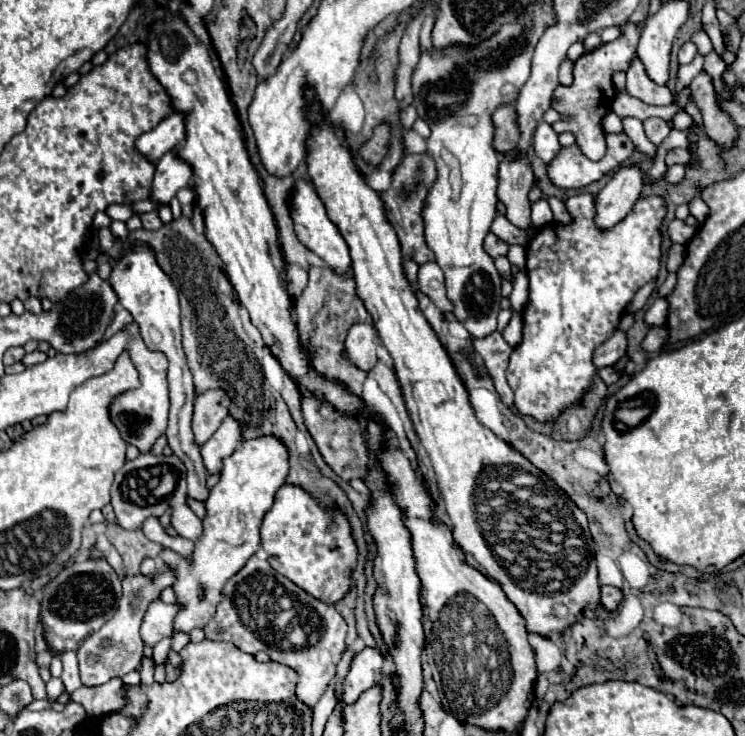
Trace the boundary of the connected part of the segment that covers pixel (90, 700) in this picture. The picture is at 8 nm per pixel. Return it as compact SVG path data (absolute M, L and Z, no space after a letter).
M115 678L97 688L81 686L69 696L69 700L83 704L87 714L93 714L99 718L99 716L105 716L109 712L117 712L119 708L123 708L127 704L127 692L125 692L123 680Z

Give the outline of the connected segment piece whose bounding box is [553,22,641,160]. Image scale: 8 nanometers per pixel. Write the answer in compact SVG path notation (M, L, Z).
M629 22L623 24L621 30L623 30L621 38L617 38L615 42L603 44L601 48L583 54L573 66L573 76L575 76L573 86L569 86L569 88L557 86L557 90L553 94L553 108L565 118L565 120L557 120L553 124L553 130L557 134L573 132L577 136L579 148L591 160L599 160L607 150L605 138L603 138L603 128L601 128L601 118L611 110L611 104L613 104L615 86L611 80L611 74L615 70L627 70L629 68L629 62L635 56L635 48L637 48L639 34L641 34L641 26L635 26Z

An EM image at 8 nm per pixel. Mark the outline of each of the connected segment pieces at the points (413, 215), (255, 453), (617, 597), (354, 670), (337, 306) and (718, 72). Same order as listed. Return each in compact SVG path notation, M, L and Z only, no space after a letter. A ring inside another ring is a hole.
M409 154L395 168L391 188L385 194L381 194L383 204L385 204L387 220L391 222L391 226L397 232L403 256L405 258L409 256L417 264L435 260L435 254L429 250L429 246L425 242L425 236L423 236L423 216L421 216L423 206L425 206L425 196L427 196L433 180L435 180L435 176L437 176L435 162L433 162L433 158L429 154Z
M261 436L243 442L243 448L225 458L219 482L205 500L207 514L201 520L203 534L195 542L191 558L187 560L177 552L169 552L169 548L161 552L161 558L169 564L169 568L173 568L173 592L177 598L175 604L179 604L181 608L173 620L173 634L153 646L151 658L155 666L167 664L167 654L171 652L175 634L189 634L193 628L205 628L209 618L213 618L213 610L223 598L225 582L235 576L237 570L241 570L241 566L245 566L245 562L259 550L259 528L263 516L273 506L273 496L285 484L287 472L287 448L277 438Z
M601 586L601 606L609 612L615 612L617 606L621 604L621 598L623 598L623 592L619 588L613 588L613 586Z
M363 648L351 662L343 684L343 702L355 704L357 698L375 684L375 676L383 666L383 656L373 648Z
M327 266L311 268L309 270L309 284L303 292L303 296L295 304L295 318L297 318L297 330L299 330L299 342L309 358L309 366L317 370L327 380L339 380L351 394L361 398L363 380L367 374L345 358L345 338L353 324L367 322L369 314L365 310L365 304L355 292L353 276L341 276L333 272Z
M712 51L704 57L704 71L706 71L713 80L715 92L721 94L722 91L722 74L726 69L726 64L720 56Z

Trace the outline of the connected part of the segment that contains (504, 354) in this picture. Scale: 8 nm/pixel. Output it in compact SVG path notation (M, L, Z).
M493 332L485 338L477 338L473 340L477 354L483 358L483 364L495 384L495 390L501 396L501 402L511 406L513 404L513 390L509 388L507 380L505 380L505 370L509 364L509 356L513 352L513 348L503 340L503 336L499 332Z

